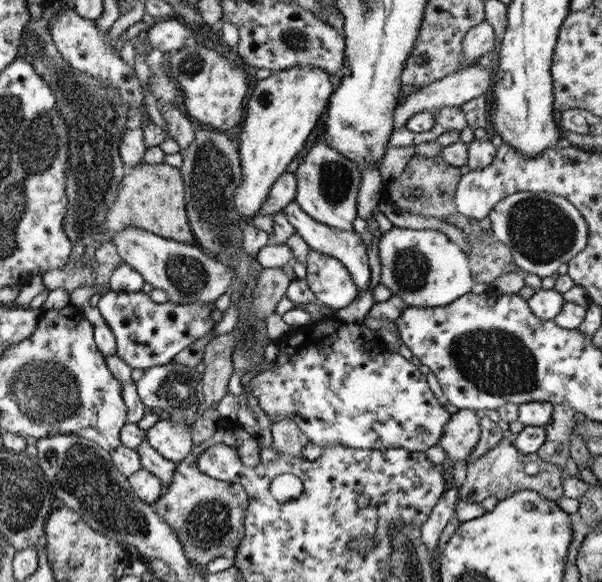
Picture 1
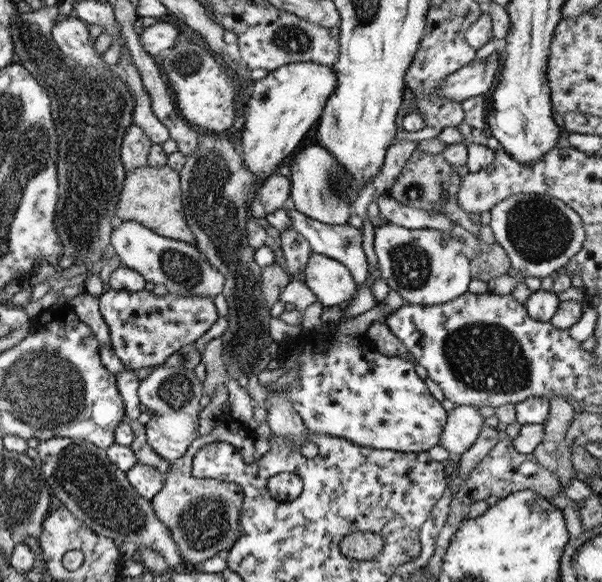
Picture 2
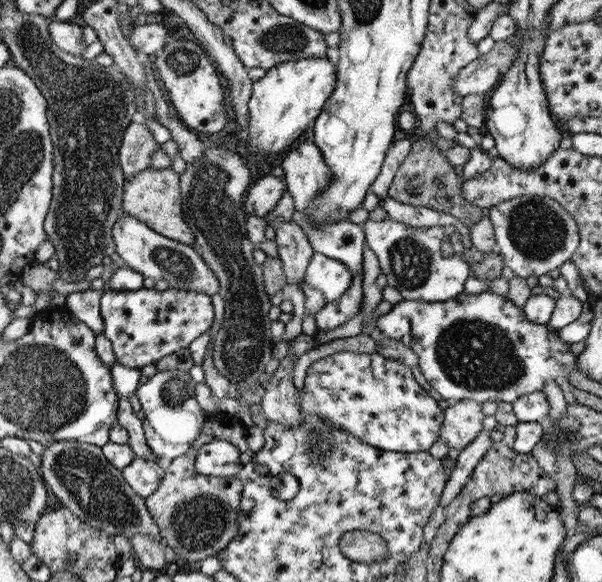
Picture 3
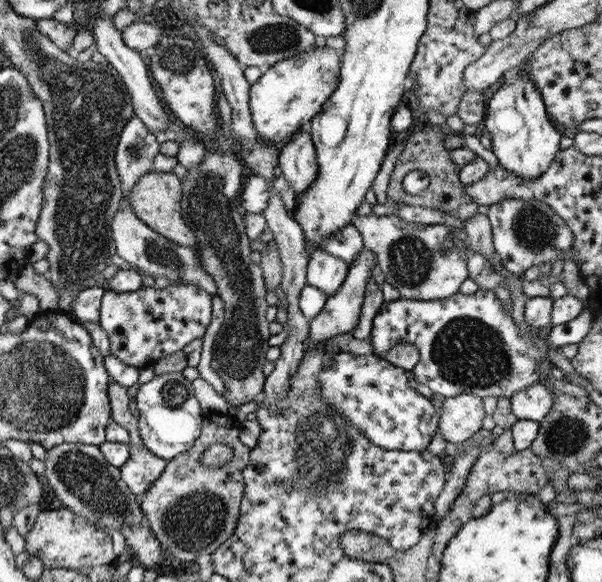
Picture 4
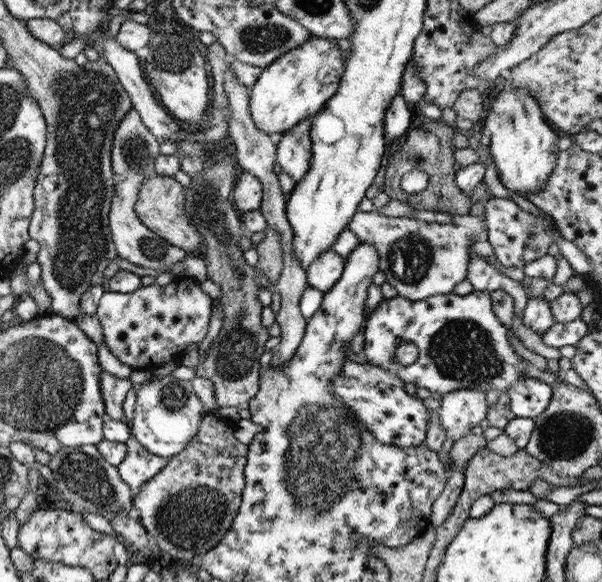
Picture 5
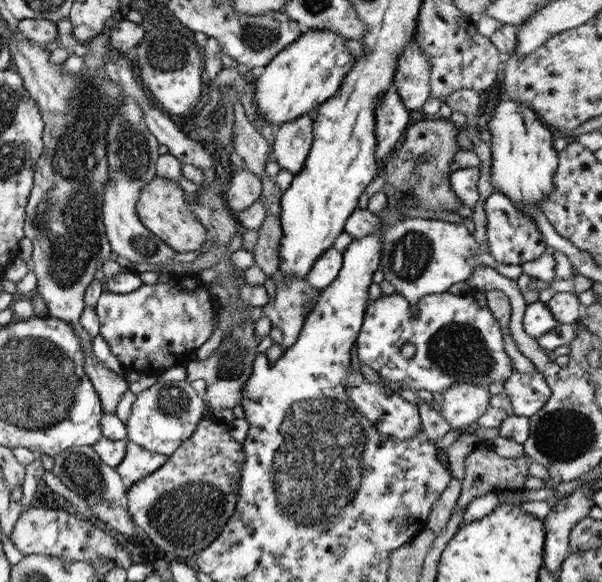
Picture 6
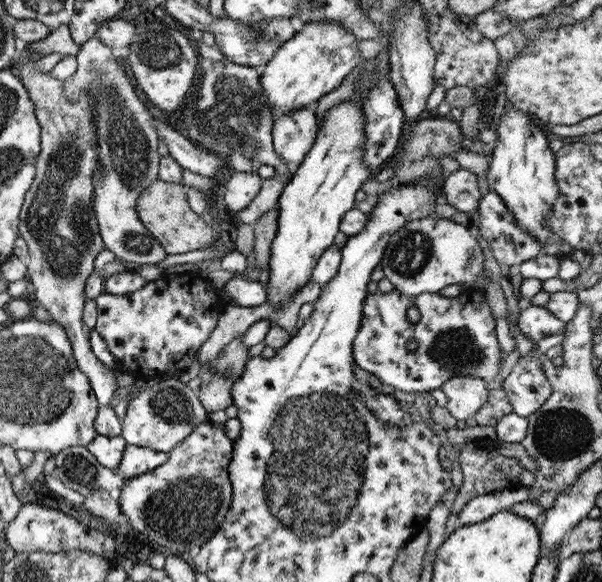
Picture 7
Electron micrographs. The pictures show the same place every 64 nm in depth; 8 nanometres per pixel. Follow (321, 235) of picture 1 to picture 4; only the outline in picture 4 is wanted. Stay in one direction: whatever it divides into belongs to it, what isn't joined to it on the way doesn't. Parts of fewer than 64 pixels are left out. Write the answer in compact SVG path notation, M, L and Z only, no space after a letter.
M352 224L335 231L329 239L316 246L319 250L332 254L349 264L357 253L364 248L361 236Z

